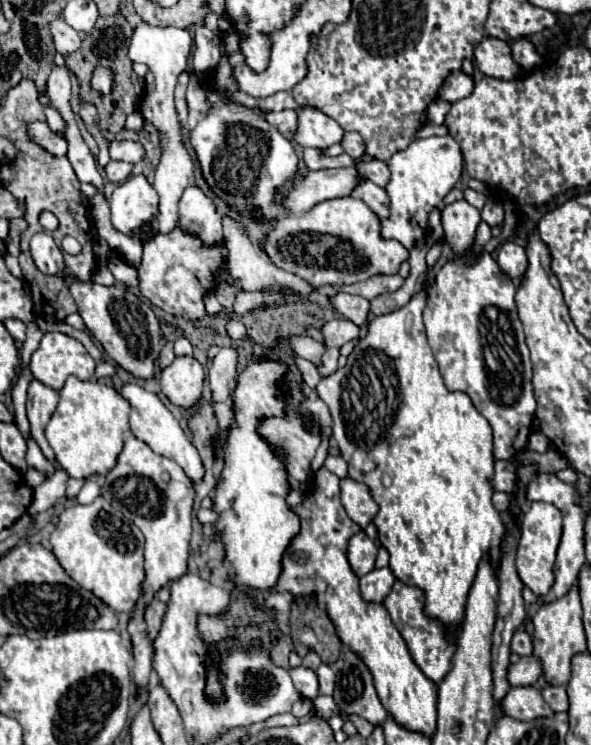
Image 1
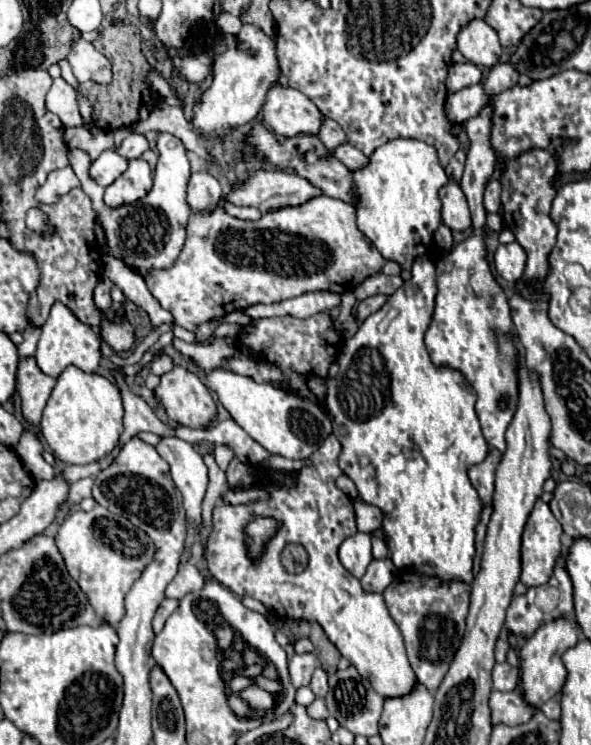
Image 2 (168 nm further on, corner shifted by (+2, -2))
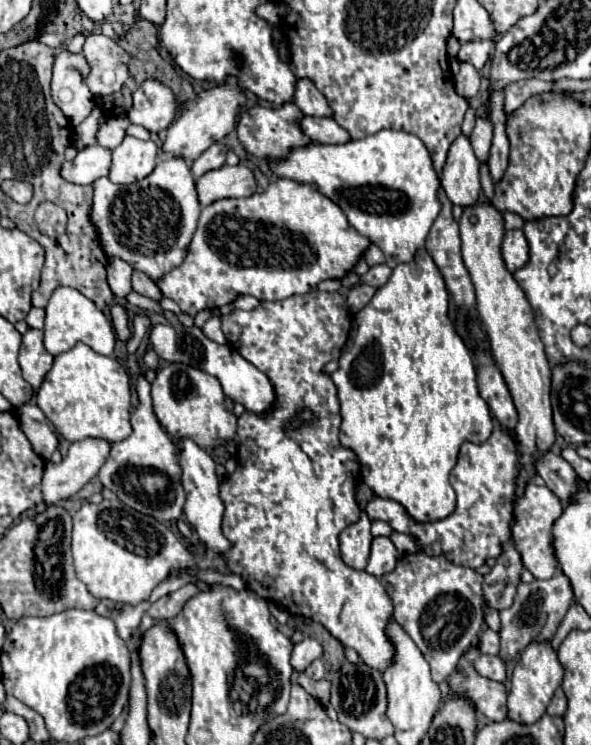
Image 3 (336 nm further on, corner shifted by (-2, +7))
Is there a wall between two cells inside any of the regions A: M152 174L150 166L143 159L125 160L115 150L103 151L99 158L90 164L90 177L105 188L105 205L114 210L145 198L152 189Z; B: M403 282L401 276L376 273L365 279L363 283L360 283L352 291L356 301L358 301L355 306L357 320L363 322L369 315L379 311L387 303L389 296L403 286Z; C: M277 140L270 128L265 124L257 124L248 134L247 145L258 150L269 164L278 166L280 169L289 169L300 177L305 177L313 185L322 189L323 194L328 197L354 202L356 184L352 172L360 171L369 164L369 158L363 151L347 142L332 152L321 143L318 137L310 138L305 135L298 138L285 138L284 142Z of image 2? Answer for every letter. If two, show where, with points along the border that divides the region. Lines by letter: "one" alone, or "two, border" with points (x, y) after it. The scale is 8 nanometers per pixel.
A: two, border (128, 160), (124, 171), (105, 188)
B: two, border (388, 296), (381, 293), (373, 294), (358, 302)
C: two, border (333, 152), (341, 162), (351, 172)

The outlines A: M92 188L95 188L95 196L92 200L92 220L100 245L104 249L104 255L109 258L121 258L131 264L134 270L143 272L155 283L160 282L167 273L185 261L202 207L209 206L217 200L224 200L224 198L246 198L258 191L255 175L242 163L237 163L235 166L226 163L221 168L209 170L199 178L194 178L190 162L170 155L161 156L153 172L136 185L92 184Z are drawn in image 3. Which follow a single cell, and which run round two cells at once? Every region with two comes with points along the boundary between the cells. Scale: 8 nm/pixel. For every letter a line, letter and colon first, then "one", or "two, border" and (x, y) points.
A: two, border (195, 178), (196, 197), (201, 207)

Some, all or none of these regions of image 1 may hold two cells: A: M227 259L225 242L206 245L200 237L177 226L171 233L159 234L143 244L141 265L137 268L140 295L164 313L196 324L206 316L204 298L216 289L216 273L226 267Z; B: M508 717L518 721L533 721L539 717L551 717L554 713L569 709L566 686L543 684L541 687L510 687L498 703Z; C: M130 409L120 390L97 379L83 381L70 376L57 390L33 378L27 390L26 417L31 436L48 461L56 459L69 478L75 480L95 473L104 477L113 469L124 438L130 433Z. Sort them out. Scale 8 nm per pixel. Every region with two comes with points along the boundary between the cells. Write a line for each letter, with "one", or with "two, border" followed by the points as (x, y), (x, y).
A: one
B: two, border (541, 687), (540, 693), (542, 698), (554, 712)
C: two, border (60, 390), (57, 404), (44, 427), (48, 445), (56, 458)

